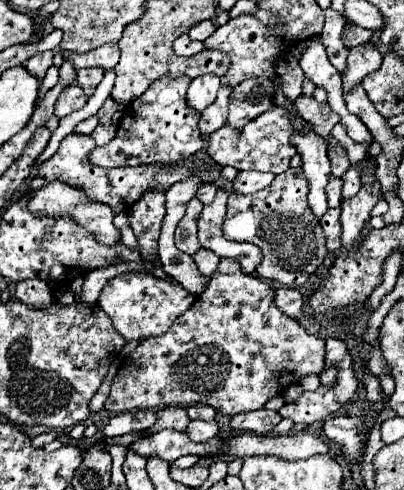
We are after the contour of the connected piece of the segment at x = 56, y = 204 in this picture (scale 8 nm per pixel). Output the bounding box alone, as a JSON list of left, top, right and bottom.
[28,181,122,247]

